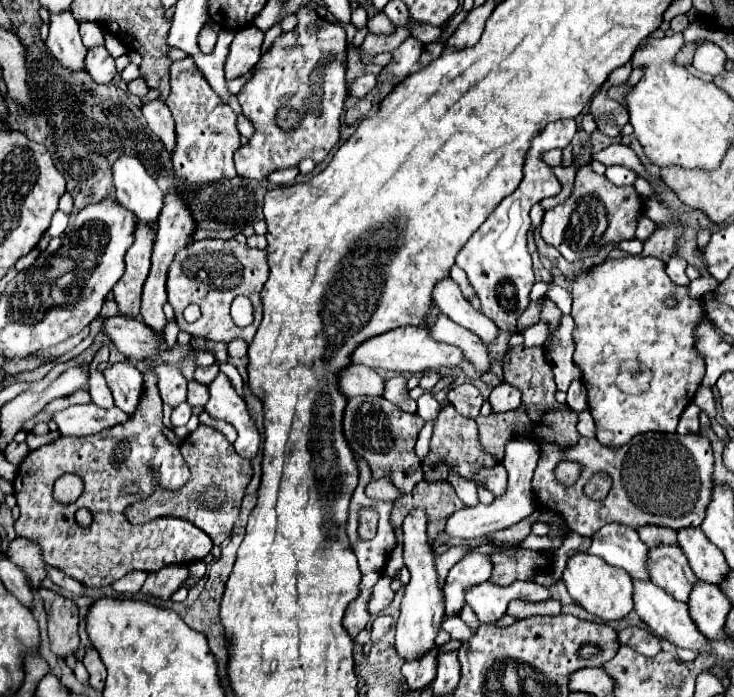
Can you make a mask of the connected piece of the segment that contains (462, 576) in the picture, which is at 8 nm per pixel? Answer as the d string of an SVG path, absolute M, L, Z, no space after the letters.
M468 554L460 562L452 566L444 584L446 596L446 618L458 616L466 604L464 592L476 584L482 584L490 578L492 564L490 558L484 554Z

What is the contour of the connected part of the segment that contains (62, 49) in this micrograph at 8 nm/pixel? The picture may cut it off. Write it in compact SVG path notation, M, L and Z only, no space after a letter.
M70 12L50 16L50 36L46 42L50 54L72 72L84 70L86 46L78 34L78 22Z

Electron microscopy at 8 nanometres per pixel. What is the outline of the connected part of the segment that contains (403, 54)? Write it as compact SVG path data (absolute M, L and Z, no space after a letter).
M406 38L396 50L394 50L394 58L392 62L386 66L392 74L400 76L400 78L406 78L408 74L420 70L420 64L418 64L418 58L424 50L424 44L420 44L418 40L414 38Z

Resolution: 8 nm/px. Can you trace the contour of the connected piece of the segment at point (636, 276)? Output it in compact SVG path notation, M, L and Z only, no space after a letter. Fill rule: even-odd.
M642 256L604 260L590 270L582 270L574 276L572 296L574 304L570 316L574 320L574 362L580 366L582 382L588 390L588 406L596 420L598 442L604 446L622 446L636 434L676 432L680 414L692 402L692 396L704 378L706 364L694 344L696 324L706 318L704 300L692 298L688 288L676 286L668 278L662 260ZM672 294L678 298L678 306L666 308L664 300ZM628 358L634 358L634 362L626 362ZM622 360L626 362L624 368L620 366Z

